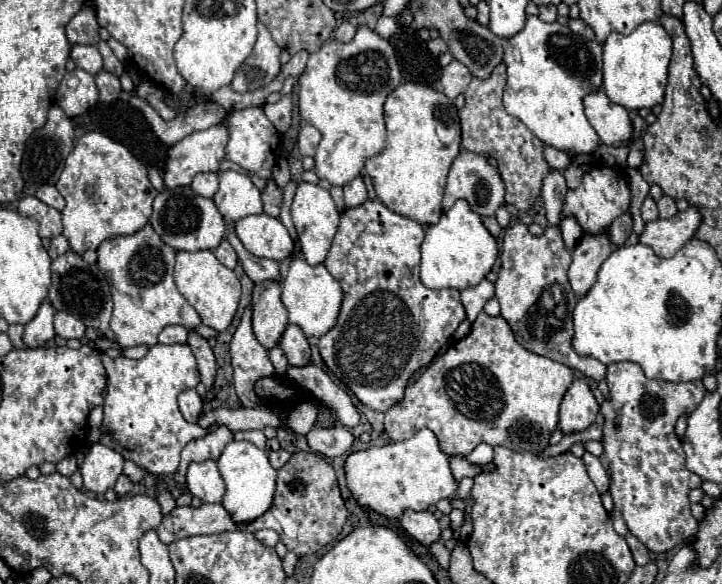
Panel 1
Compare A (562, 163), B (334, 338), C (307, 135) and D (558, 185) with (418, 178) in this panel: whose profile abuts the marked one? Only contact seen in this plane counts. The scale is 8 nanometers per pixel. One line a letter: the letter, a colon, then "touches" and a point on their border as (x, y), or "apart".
A: apart
B: touches (398, 212)
C: apart
D: apart

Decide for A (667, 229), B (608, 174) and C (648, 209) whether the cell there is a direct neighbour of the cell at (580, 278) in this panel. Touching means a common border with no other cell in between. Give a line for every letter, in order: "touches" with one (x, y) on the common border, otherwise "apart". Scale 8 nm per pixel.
A: apart
B: touches (593, 233)
C: apart

